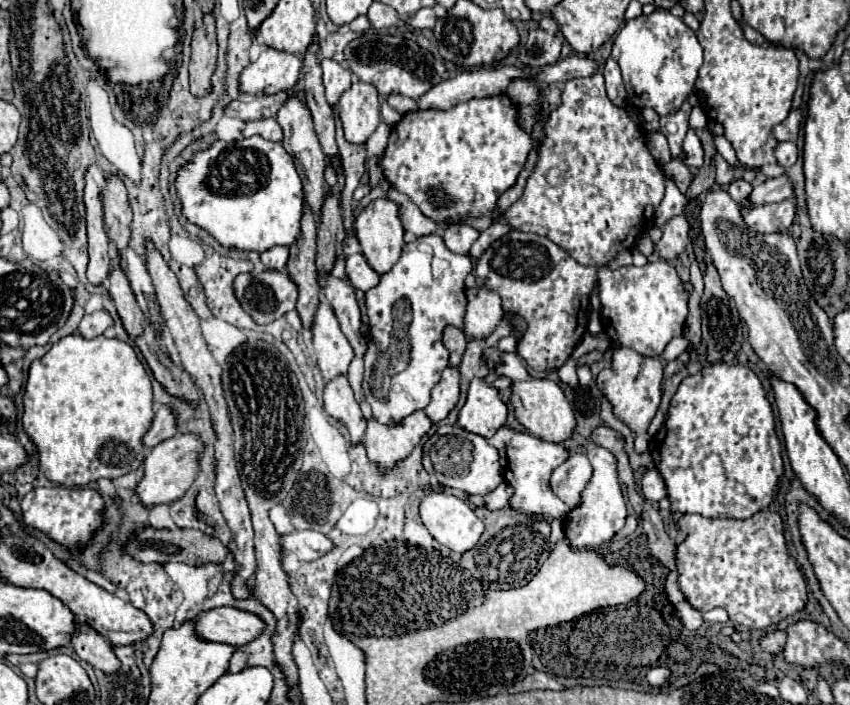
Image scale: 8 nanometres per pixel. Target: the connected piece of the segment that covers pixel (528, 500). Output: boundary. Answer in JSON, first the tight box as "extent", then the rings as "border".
{"extent":[489,427,569,519],"border":[[[501,427],[489,439],[489,443],[499,451],[499,457],[507,461],[505,481],[513,487],[513,495],[509,499],[509,507],[513,511],[527,515],[543,515],[551,519],[563,519],[565,513],[569,513],[569,507],[549,489],[551,473],[569,457],[569,451],[561,443],[547,443],[529,433],[517,433],[505,427]]]}

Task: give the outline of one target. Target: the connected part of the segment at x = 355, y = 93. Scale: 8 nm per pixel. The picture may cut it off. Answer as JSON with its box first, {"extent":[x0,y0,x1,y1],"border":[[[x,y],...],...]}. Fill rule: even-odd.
{"extent":[337,79,381,143],"border":[[[353,79],[353,85],[339,97],[337,113],[349,143],[365,143],[381,123],[379,95],[369,83]]]}

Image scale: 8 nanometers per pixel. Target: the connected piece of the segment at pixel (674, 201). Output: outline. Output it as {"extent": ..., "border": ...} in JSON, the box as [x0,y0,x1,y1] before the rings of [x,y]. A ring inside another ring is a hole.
{"extent":[655,179,687,225],"border":[[[667,179],[665,185],[667,185],[667,189],[665,189],[665,197],[663,197],[661,205],[659,205],[657,211],[655,211],[655,223],[657,223],[657,225],[663,225],[665,221],[669,221],[669,219],[675,217],[675,215],[681,215],[683,207],[687,205],[685,195],[675,187],[673,181]]]}

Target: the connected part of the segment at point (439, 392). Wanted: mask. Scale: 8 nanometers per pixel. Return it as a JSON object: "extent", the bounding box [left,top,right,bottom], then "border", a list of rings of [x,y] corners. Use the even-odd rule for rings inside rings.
{"extent":[425,367,459,425],"border":[[[447,367],[441,375],[441,381],[433,387],[431,403],[425,409],[425,413],[433,421],[433,425],[437,425],[439,421],[443,421],[449,415],[449,411],[455,407],[457,399],[459,399],[459,371]]]}

